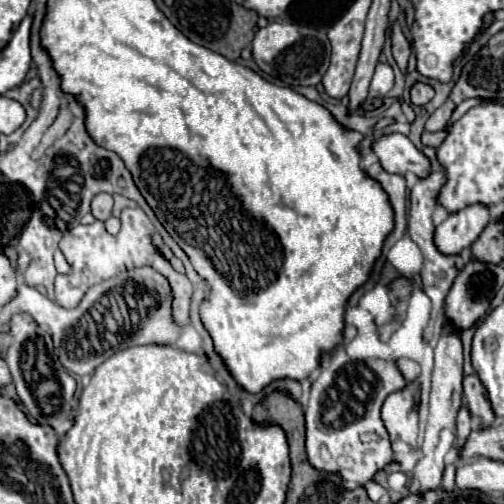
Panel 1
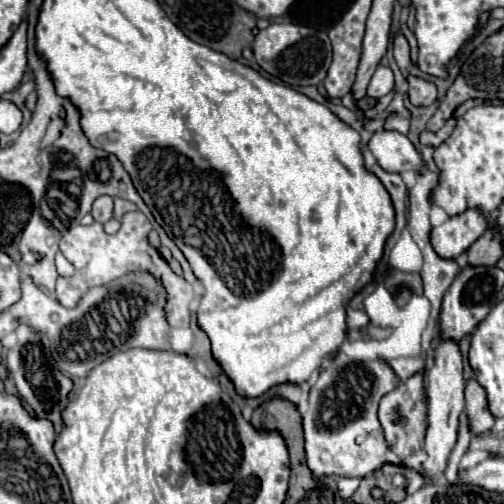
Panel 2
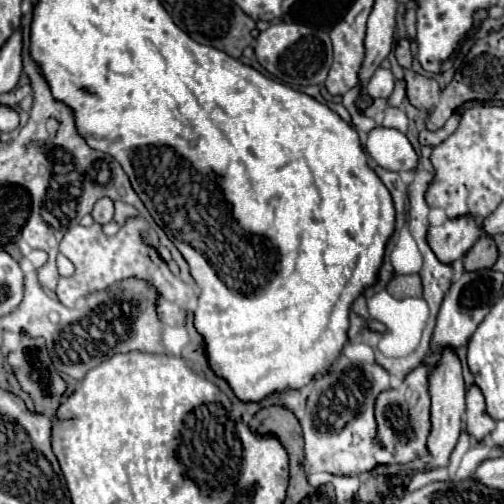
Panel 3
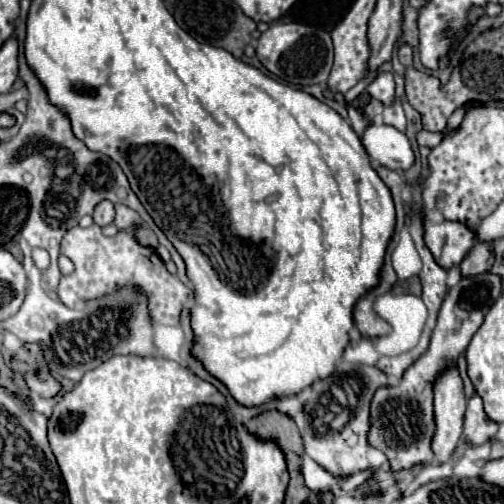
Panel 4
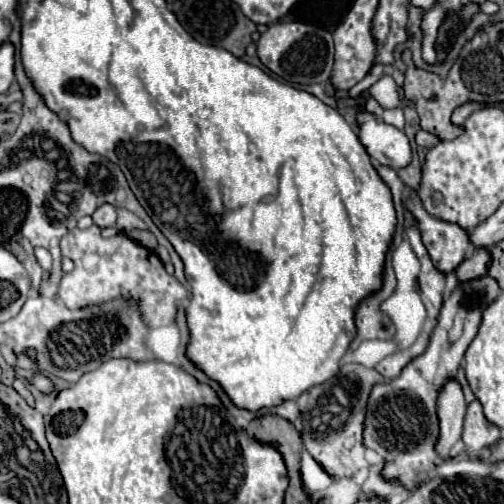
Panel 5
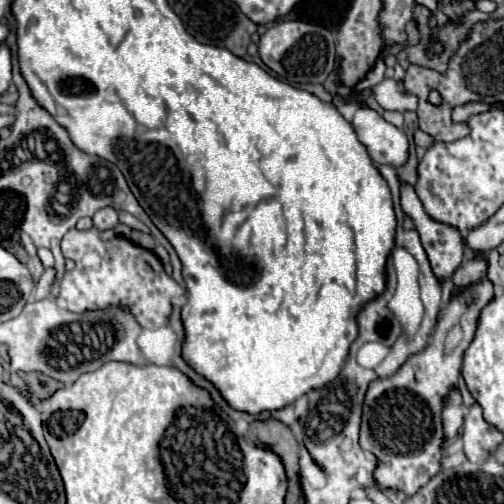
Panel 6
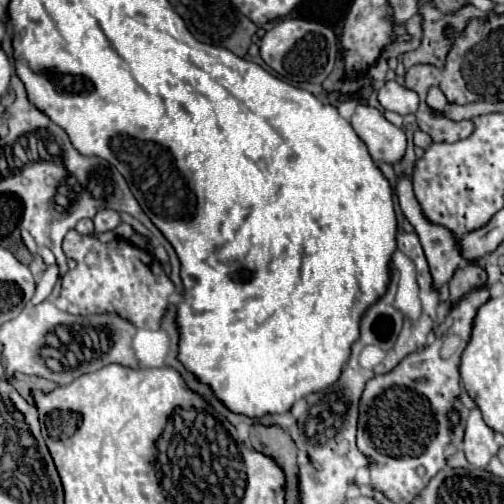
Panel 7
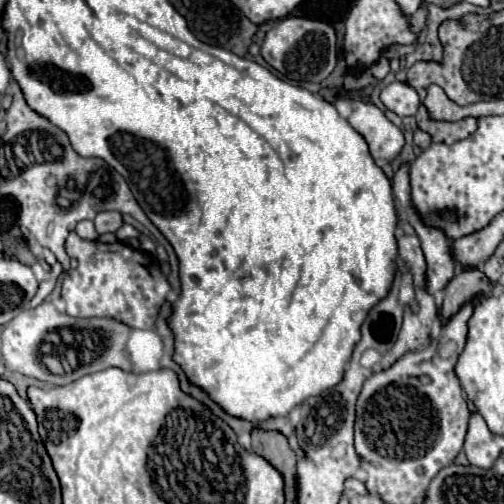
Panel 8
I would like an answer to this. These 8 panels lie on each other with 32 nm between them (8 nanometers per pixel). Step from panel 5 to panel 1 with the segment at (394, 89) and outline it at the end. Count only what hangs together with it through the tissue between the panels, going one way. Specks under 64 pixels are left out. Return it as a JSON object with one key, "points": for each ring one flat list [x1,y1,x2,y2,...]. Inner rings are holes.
{"points":[[378,64,376,66,376,72,374,72,374,78,370,82,370,96,374,98,382,98,384,94,388,94,394,86,394,72,388,64]]}

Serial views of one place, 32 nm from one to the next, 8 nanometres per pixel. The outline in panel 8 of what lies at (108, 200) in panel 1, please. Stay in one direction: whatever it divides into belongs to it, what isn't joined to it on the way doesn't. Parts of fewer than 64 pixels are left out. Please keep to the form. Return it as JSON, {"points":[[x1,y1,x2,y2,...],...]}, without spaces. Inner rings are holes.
{"points":[[100,212,94,224,96,224,98,234,106,234,106,232,116,232,124,224,124,220,120,212]]}

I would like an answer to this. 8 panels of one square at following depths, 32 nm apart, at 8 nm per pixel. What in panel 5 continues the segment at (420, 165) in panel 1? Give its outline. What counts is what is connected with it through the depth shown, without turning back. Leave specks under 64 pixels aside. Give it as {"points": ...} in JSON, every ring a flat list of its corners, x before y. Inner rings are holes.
{"points":[[368,110,356,112,356,124,358,124,358,138,372,160,390,166,394,170,410,164,412,158,410,142,402,130,384,124,382,120,376,118,376,114]]}

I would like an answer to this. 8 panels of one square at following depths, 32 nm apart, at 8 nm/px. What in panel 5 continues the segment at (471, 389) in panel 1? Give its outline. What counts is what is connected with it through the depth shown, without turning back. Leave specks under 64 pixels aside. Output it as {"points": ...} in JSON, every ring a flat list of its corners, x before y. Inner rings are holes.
{"points":[[474,400,468,406,468,412,466,412,466,418,464,418,462,440,464,440,466,452,474,460,480,460,482,448,492,448,500,440,500,430,484,418,482,406,480,406,478,400]]}

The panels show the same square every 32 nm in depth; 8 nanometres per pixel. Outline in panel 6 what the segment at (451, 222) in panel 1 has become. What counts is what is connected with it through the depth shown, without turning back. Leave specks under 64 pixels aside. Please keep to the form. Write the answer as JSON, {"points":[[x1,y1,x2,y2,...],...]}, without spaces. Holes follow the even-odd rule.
{"points":[[408,182,400,184,400,204,402,204,404,214,414,222,414,226,416,226,416,230,420,234,422,246,424,246,424,250,428,254,430,264,432,264,432,272,436,272,436,276,440,276,440,282,446,282,454,274,454,270,462,264,462,260,466,258,464,238,460,236,460,232,456,228,440,224,440,222,434,222,432,218,428,218,428,214,424,212,420,200,416,198,416,192,414,192,412,184,408,184]]}

